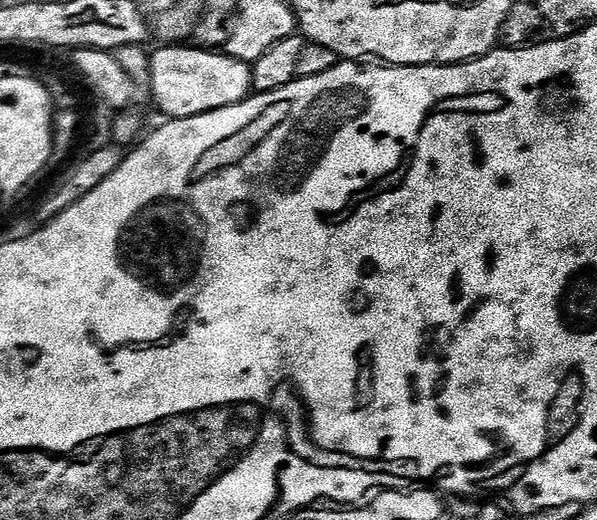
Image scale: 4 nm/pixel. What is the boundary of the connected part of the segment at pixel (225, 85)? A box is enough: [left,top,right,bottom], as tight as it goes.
[150,46,252,120]

